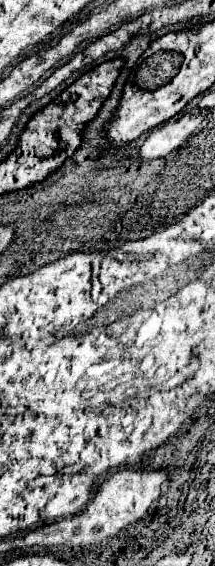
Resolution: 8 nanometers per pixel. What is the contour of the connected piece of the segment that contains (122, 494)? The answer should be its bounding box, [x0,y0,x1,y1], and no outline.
[18,468,166,547]

